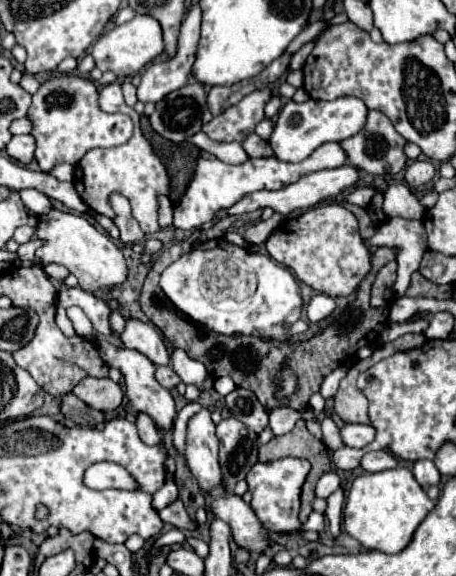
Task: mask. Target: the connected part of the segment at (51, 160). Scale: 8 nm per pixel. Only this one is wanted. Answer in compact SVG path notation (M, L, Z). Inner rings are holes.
M78 76L50 78L32 96L28 118L34 122L32 136L36 138L36 160L44 172L60 162L76 166L92 148L112 148L124 144L132 134L132 120L126 114L106 114L98 106L94 82Z

